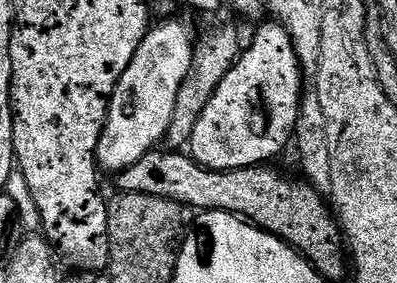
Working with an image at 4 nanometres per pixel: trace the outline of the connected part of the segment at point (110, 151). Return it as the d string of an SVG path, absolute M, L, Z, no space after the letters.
M177 19L171 20L170 23L161 23L158 27L156 24L145 34L131 65L127 65L115 93L109 99L105 128L97 146L97 166L102 172L116 173L135 165L139 157L154 150L164 140L171 125L171 113L175 113L175 97L179 97L179 85L183 77L187 77L187 69L191 69L194 42L194 36L189 36L188 29Z

